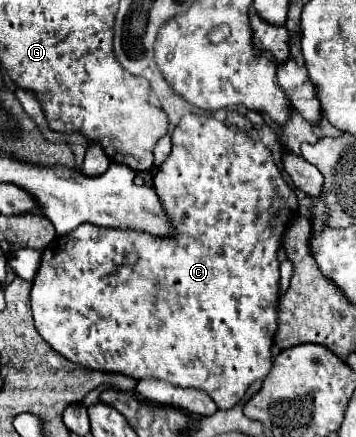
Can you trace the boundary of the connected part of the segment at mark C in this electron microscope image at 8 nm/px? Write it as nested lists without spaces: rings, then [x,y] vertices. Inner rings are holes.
[[[187,114],[175,126],[171,136],[173,136],[173,150],[169,158],[157,168],[157,174],[153,178],[153,188],[159,194],[163,208],[177,228],[175,238],[155,238],[145,232],[111,230],[91,224],[77,226],[65,238],[65,244],[63,244],[63,236],[57,236],[43,250],[41,266],[33,278],[33,288],[31,288],[33,320],[39,336],[45,338],[53,346],[53,350],[59,352],[63,358],[67,358],[69,362],[77,362],[79,366],[87,366],[91,370],[117,372],[123,376],[131,376],[135,380],[157,378],[157,380],[167,380],[173,386],[197,388],[207,392],[215,400],[217,408],[229,410],[243,398],[243,394],[255,380],[263,380],[271,370],[271,344],[277,330],[277,300],[279,300],[277,250],[281,248],[281,236],[285,232],[289,218],[297,212],[297,196],[283,180],[267,146],[263,146],[261,142],[253,142],[235,126],[227,126],[225,122],[219,122],[209,116]]]

